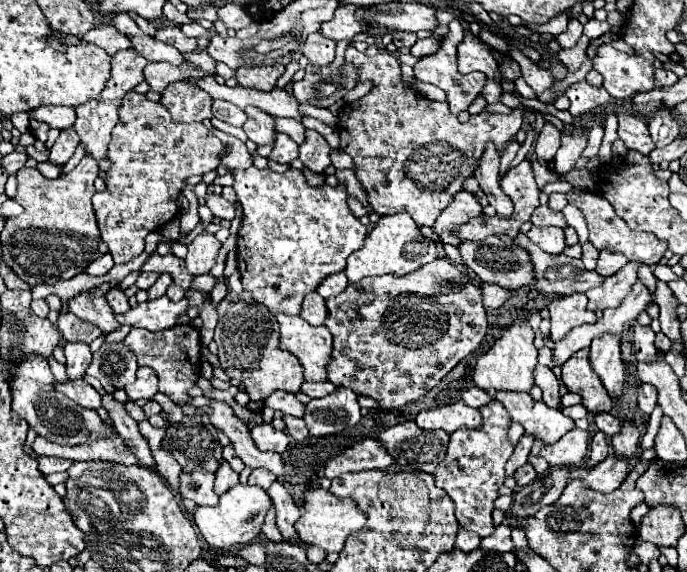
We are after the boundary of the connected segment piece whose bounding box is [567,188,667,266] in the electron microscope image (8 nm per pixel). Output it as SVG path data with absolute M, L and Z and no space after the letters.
M573 188L571 192L567 192L567 200L569 204L577 206L585 220L587 220L587 228L589 228L589 240L593 242L593 246L597 250L609 250L609 252L621 252L625 254L629 260L635 260L635 262L645 262L649 266L653 264L659 264L659 260L663 258L665 250L667 250L667 244L663 240L657 240L655 234L649 234L649 232L635 232L631 230L629 226L625 226L625 220L619 218L613 210L613 206L609 202L605 202L605 198L597 192L587 192L587 190L579 190L579 188Z

